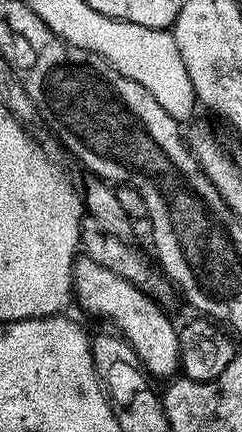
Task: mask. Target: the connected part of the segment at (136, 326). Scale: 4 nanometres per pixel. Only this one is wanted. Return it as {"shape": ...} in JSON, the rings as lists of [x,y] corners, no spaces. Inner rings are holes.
{"shape":[[[82,258],[74,265],[74,287],[72,289],[73,299],[78,300],[78,304],[90,316],[99,316],[102,320],[107,320],[107,325],[113,326],[132,346],[132,350],[136,350],[136,354],[140,358],[142,367],[146,369],[151,377],[166,376],[170,378],[179,371],[180,361],[178,358],[178,333],[179,329],[174,328],[174,324],[169,320],[171,318],[161,305],[157,304],[154,298],[147,296],[137,288],[131,281],[126,281],[124,277],[120,277],[100,265],[99,262]]]}

